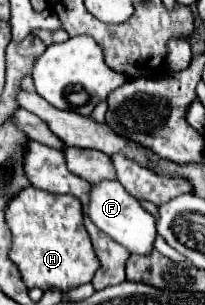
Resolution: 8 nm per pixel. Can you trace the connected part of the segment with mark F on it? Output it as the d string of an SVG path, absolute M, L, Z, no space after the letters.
M100 181L98 185L92 185L90 187L86 215L90 217L90 221L100 231L104 231L106 235L110 235L120 245L128 247L130 253L146 255L146 253L150 253L154 249L156 219L148 211L144 211L140 207L138 199L134 199L118 181Z

